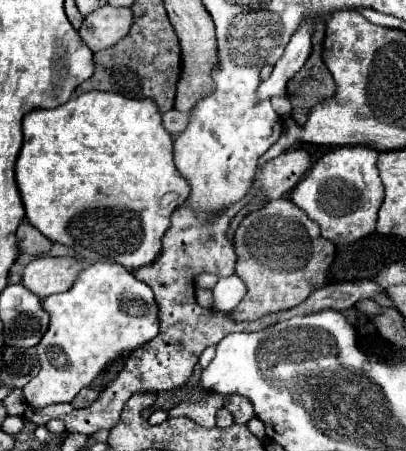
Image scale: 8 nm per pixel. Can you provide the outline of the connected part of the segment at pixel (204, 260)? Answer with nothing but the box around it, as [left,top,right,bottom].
[25,149,385,435]

